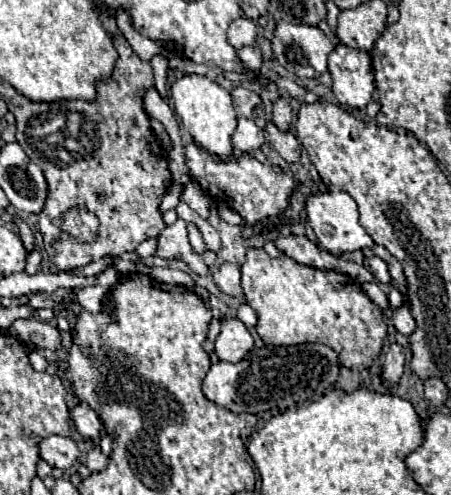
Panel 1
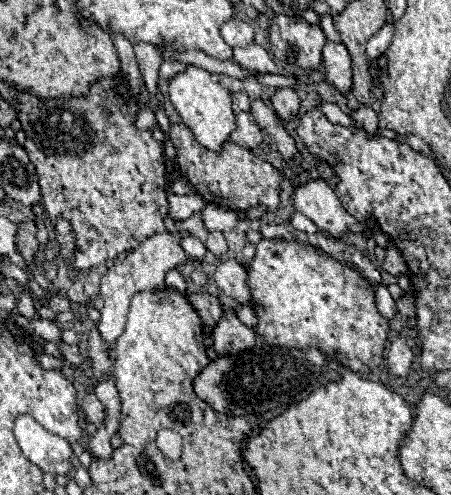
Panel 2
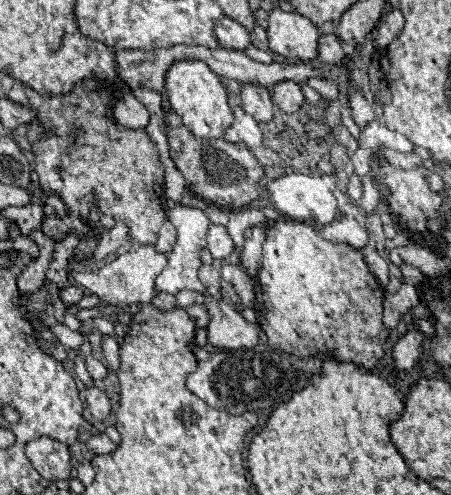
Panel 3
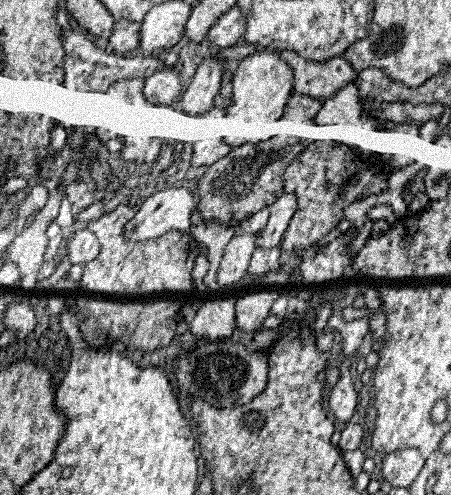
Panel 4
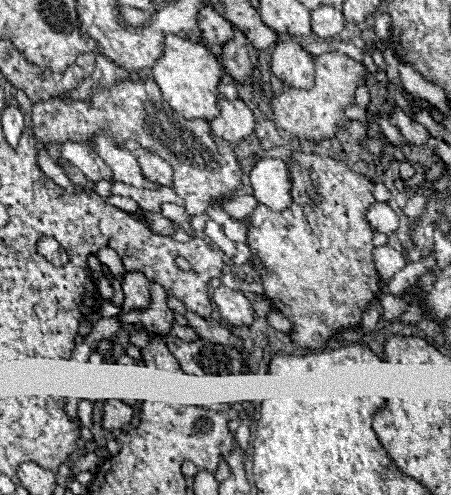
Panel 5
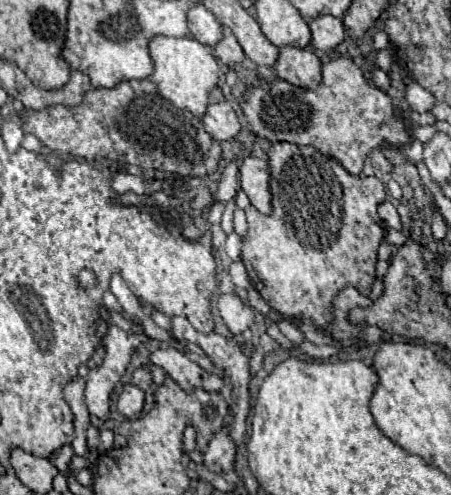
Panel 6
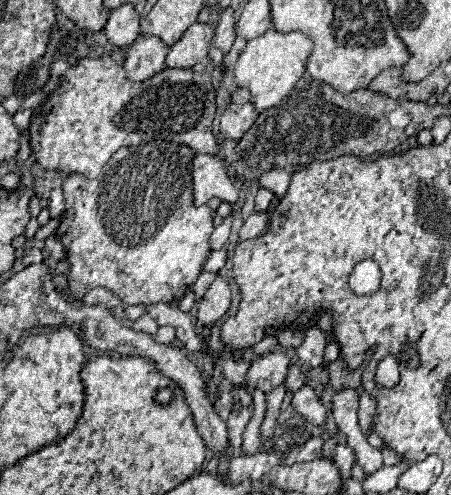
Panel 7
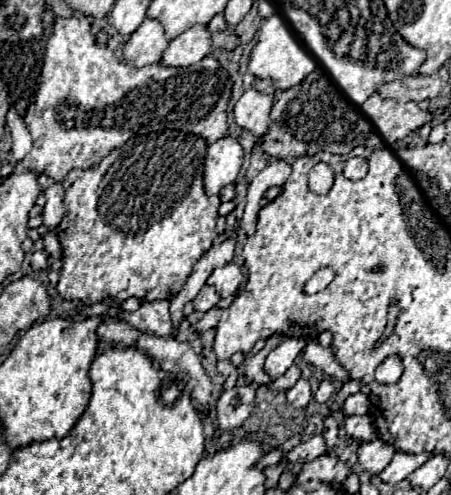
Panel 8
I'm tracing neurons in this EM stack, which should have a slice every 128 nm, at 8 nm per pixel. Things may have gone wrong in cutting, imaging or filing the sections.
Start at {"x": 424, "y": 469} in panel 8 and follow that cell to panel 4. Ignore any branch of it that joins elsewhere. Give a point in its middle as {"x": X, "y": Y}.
{"x": 400, "y": 470}

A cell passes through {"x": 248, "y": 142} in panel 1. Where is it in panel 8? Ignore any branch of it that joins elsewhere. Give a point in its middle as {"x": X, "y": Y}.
{"x": 251, "y": 111}

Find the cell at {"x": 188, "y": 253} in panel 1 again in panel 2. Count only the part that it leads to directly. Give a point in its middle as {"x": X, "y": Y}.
{"x": 143, "y": 271}

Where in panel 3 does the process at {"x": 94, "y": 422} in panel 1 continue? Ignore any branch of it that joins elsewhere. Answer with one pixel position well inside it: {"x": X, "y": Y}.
{"x": 99, "y": 405}

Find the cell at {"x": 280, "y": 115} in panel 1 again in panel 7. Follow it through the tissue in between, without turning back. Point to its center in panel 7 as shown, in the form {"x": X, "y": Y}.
{"x": 146, "y": 55}

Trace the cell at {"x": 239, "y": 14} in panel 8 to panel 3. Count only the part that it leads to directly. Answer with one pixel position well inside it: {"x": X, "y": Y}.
{"x": 256, "y": 102}

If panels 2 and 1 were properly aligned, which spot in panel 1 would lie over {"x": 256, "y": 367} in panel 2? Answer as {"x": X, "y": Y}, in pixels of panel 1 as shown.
{"x": 256, "y": 367}

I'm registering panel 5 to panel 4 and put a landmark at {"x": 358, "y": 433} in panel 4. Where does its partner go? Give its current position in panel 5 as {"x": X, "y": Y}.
{"x": 89, "y": 444}

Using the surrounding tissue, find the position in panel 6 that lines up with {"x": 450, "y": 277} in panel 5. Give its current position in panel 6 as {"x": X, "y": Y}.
{"x": 449, "y": 287}

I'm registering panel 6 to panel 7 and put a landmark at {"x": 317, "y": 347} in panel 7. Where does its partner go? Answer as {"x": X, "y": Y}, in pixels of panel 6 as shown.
{"x": 133, "y": 347}

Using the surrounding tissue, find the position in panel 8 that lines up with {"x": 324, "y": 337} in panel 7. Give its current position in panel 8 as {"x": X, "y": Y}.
{"x": 333, "y": 329}

